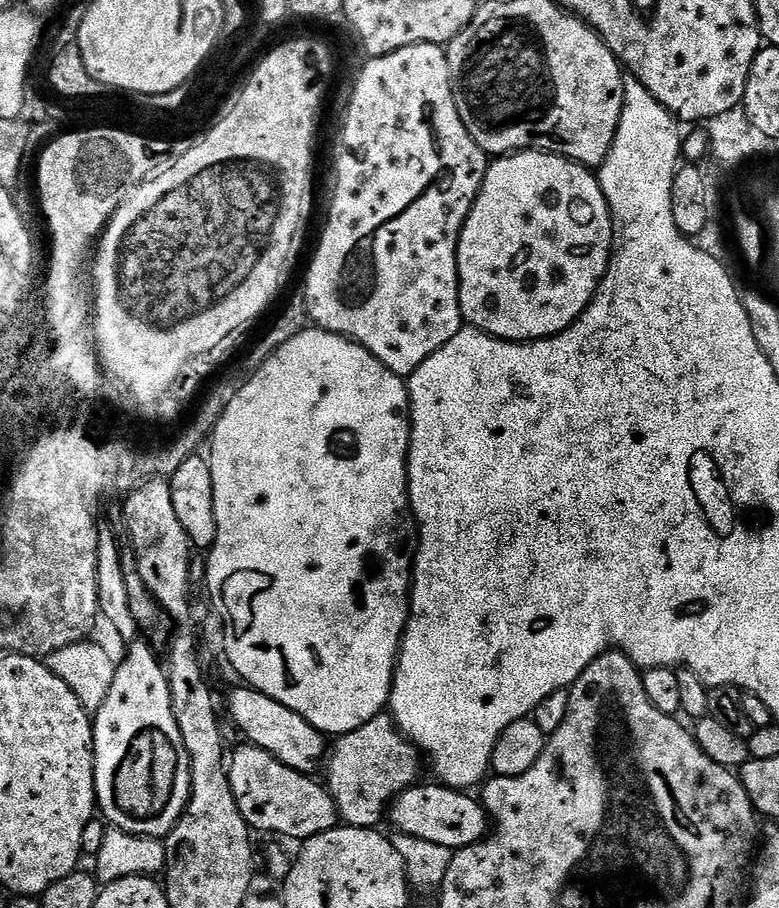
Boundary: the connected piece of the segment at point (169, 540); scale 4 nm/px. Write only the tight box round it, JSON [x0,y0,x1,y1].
[122,479,194,625]

